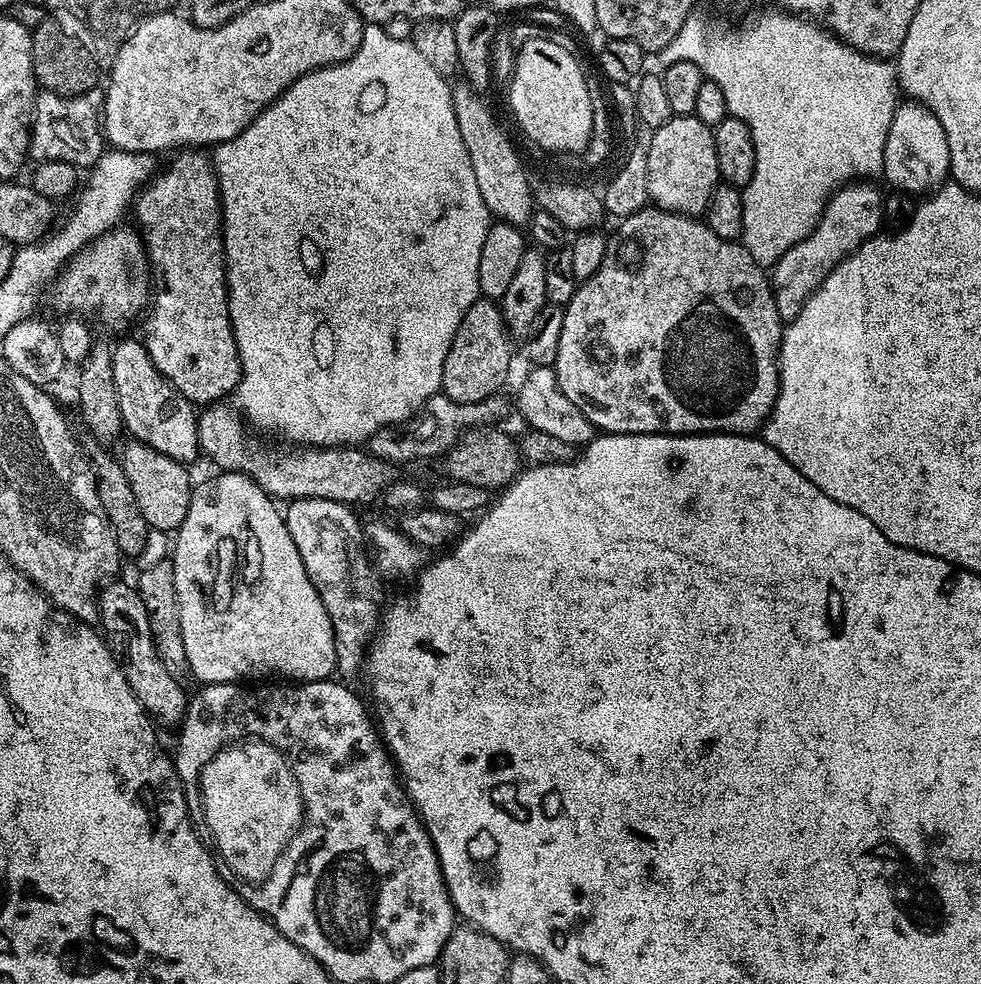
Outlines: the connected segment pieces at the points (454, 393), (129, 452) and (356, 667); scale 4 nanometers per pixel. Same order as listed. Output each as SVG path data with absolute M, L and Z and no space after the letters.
M481 298L466 310L454 342L446 354L446 366L442 366L440 392L459 404L483 404L504 384L512 368L512 344L510 333L504 326L504 316L495 300Z
M132 438L127 442L129 444L118 452L118 459L134 490L134 499L142 509L142 518L146 518L149 529L167 534L175 533L186 518L186 510L190 510L194 480L188 477L189 469L174 458L146 446L141 440Z
M322 498L293 500L283 509L290 538L294 538L298 554L302 554L302 566L306 566L310 582L314 582L314 590L318 590L326 614L330 614L336 643L336 666L341 673L361 671L382 608L382 580L366 551L361 521L356 521L352 512L355 511L349 505Z

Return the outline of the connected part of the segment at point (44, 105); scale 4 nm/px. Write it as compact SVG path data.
M99 87L91 88L80 96L60 96L57 92L37 91L36 104L32 107L32 126L30 129L30 156L33 161L57 160L73 164L78 170L87 170L106 150L102 131L102 109L104 94Z

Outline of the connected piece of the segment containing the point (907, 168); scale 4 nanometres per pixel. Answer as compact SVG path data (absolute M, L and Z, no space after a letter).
M905 99L897 103L894 110L894 118L890 122L890 130L886 134L886 146L884 147L883 179L888 179L893 184L893 189L901 193L917 194L940 184L950 176L950 146L946 142L946 130L942 130L942 122L934 118L934 114L924 104L917 100Z

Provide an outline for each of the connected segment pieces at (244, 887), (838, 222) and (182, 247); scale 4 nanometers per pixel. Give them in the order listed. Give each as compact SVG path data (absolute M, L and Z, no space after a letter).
M276 744L220 748L199 762L190 811L200 813L218 874L243 900L248 901L248 892L266 888L276 865L292 846L293 834L308 815L296 771L297 761Z
M866 180L851 181L833 192L816 228L773 265L770 283L781 321L795 320L804 301L859 244L877 235L884 223L884 196Z
M180 150L168 165L161 167L156 175L140 189L134 200L134 212L136 208L136 220L138 231L144 241L144 251L147 263L150 265L150 303L146 308L144 320L144 333L142 339L154 366L166 377L169 382L185 398L191 400L193 405L207 406L223 401L231 397L236 391L236 384L240 380L240 359L238 358L238 346L234 342L234 330L230 322L230 310L228 309L228 283L226 282L226 270L224 269L224 233L222 231L222 217L220 214L220 188L216 185L216 174L212 170L212 161L200 150Z

